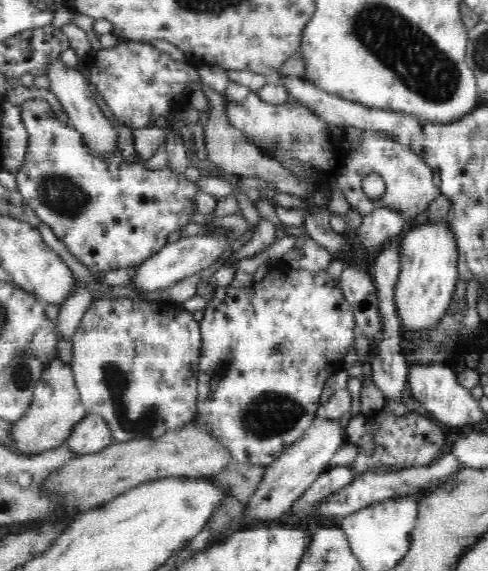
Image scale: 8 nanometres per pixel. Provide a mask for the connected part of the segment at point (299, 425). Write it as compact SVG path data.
M279 263L279 265L269 265L267 276L259 282L253 281L253 285L249 288L216 287L214 297L207 303L204 310L203 319L198 322L201 334L201 350L198 364L199 374L196 376L199 394L196 420L201 425L205 425L209 429L209 433L213 433L219 439L219 443L229 449L230 460L236 460L245 465L257 465L260 468L267 467L277 457L281 457L288 446L299 441L317 418L316 412L319 404L321 404L319 400L323 396L325 380L334 373L332 368L343 364L343 358L345 358L347 350L349 350L349 346L353 344L355 338L356 326L353 307L345 299L345 293L343 293L338 281L331 278L331 274L327 270L313 273L313 271L307 271L307 269L293 269Z

